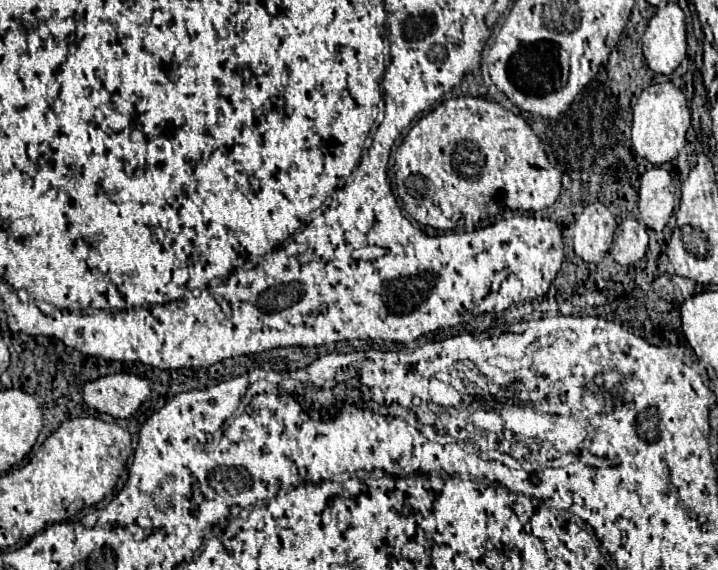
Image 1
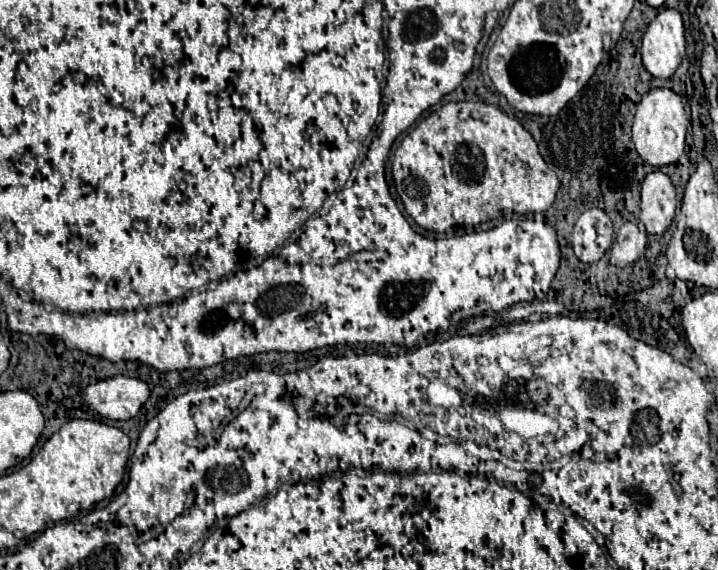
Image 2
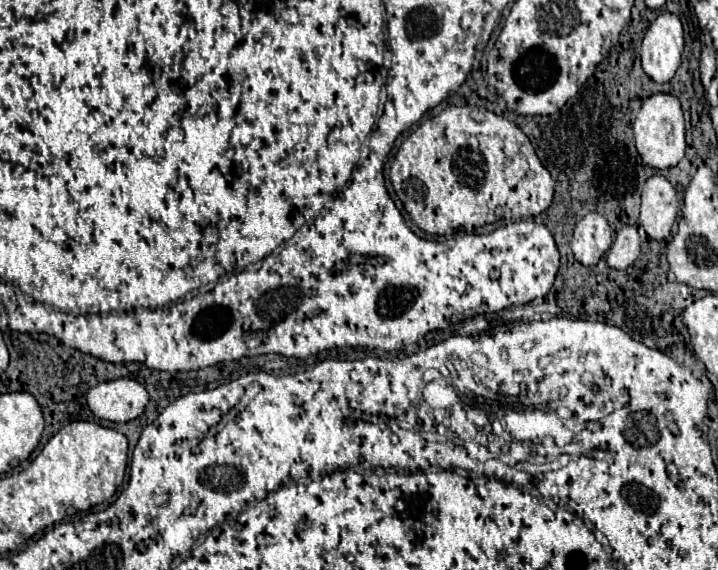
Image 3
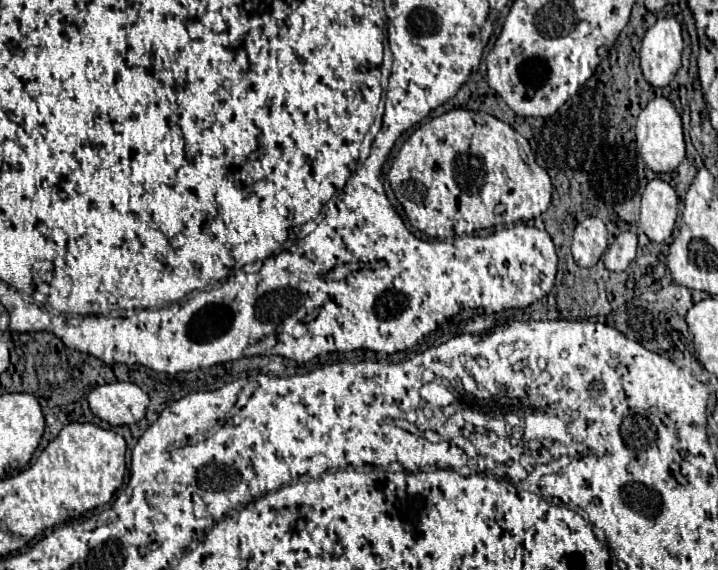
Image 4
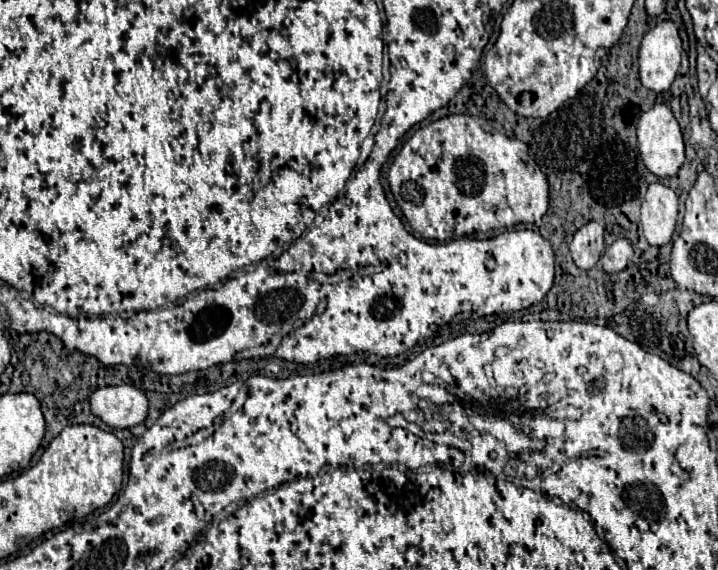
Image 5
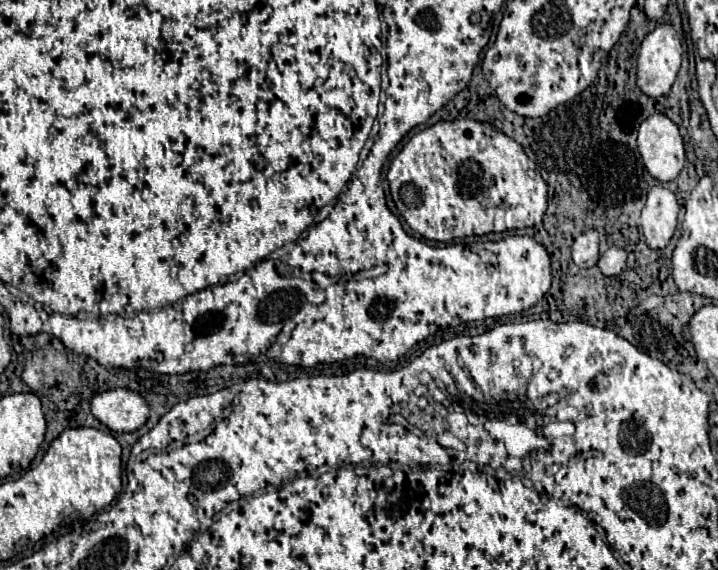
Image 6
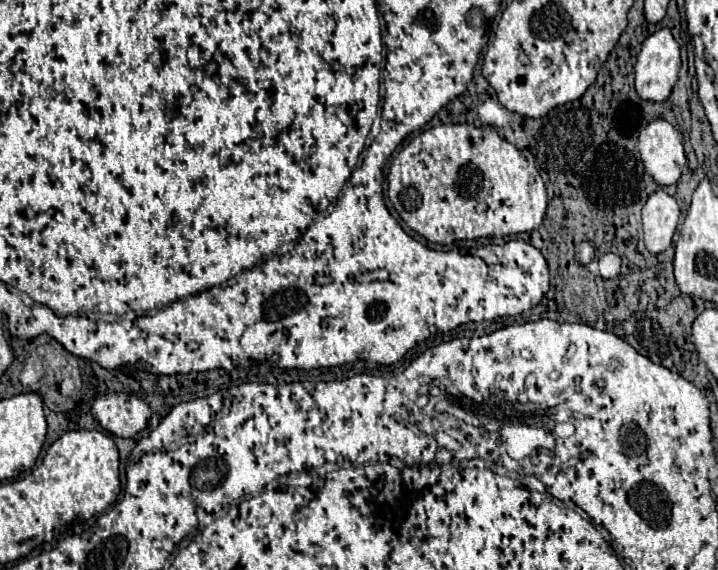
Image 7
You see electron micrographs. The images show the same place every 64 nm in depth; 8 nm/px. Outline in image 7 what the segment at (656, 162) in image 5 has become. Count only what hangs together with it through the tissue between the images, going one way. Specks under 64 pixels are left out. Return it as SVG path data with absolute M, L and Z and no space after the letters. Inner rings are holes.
M656 118L640 130L638 150L646 172L658 186L676 184L686 166L682 134L666 120Z

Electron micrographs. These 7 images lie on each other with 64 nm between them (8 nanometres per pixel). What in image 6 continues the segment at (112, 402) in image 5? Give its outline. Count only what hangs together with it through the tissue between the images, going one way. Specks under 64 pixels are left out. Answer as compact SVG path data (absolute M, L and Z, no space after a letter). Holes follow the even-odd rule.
M116 388L92 398L92 414L114 432L134 432L148 420L148 404L138 392Z

